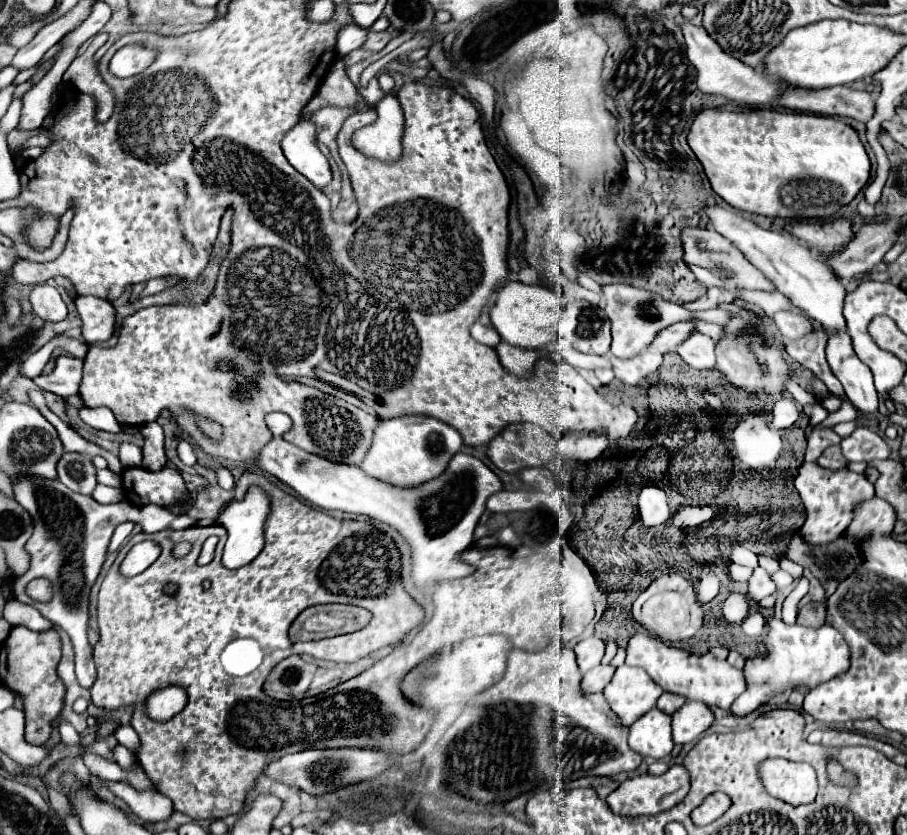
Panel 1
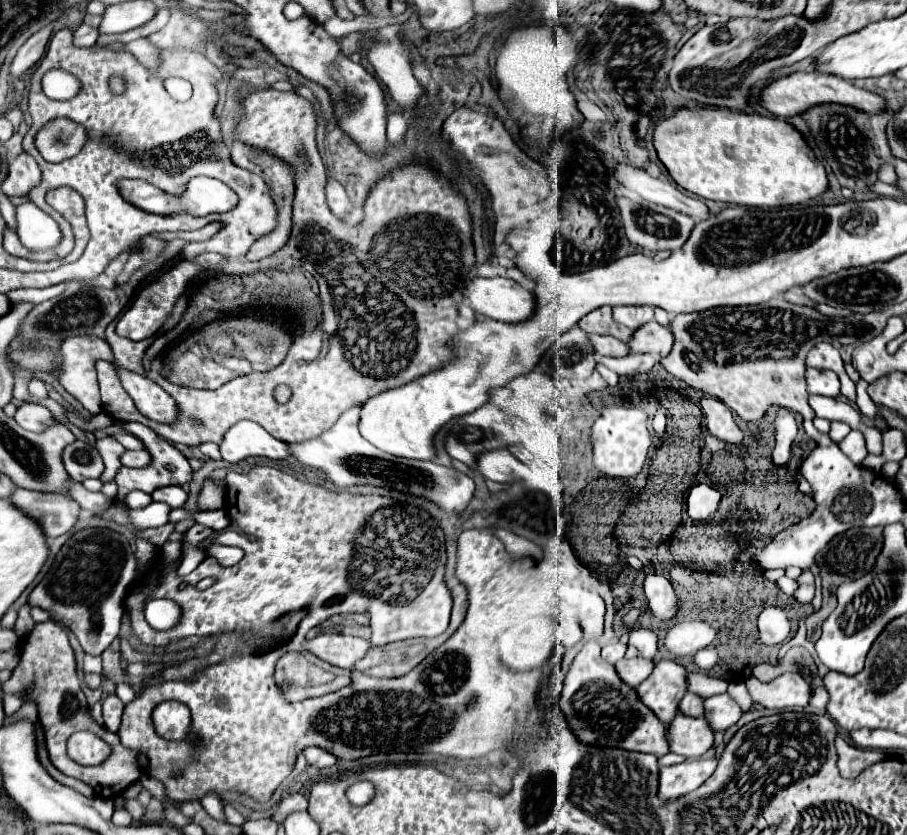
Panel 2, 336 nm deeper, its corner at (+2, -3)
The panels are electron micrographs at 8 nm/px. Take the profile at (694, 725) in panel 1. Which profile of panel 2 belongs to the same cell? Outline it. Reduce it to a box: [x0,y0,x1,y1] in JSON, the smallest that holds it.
[703,694,743,732]

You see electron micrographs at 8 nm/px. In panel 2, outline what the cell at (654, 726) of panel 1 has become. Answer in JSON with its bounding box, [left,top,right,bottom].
[667,714,713,758]

